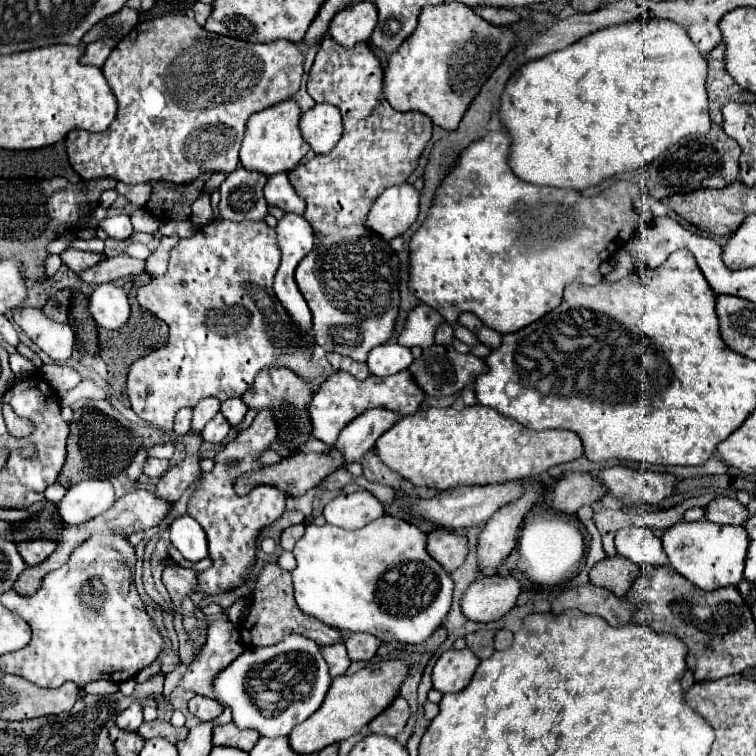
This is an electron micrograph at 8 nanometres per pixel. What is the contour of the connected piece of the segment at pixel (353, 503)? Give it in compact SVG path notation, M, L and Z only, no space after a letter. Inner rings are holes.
M368 490L340 494L324 508L326 522L346 530L364 528L368 522L380 518L382 514L384 514L384 506Z

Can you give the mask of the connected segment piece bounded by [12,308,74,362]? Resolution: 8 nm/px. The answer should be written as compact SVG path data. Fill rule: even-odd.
M16 308L12 314L24 334L52 360L64 362L72 356L74 332L68 324L54 322L40 308Z

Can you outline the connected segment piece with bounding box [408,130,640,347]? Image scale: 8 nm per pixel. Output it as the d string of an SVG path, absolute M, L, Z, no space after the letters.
M504 130L488 132L482 140L464 148L452 170L442 178L440 188L436 188L424 224L410 238L410 292L424 304L436 308L453 330L457 330L455 338L471 347L479 342L470 330L457 323L462 312L476 314L488 328L500 334L512 334L558 308L566 284L600 282L598 266L602 260L614 254L618 242L624 244L640 224L632 196L636 186L632 182L614 182L600 196L592 198L584 198L576 190L528 184L512 174L506 162L508 148L510 138Z

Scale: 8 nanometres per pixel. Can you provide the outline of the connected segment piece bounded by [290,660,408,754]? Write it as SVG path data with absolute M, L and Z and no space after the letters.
M382 660L354 674L344 674L334 678L328 696L324 704L318 708L318 712L314 712L308 720L304 720L304 724L298 724L292 730L290 746L298 754L312 754L312 752L320 752L330 744L342 742L348 736L358 734L362 726L366 726L370 720L374 720L380 712L384 712L392 704L406 676L408 676L406 660Z

